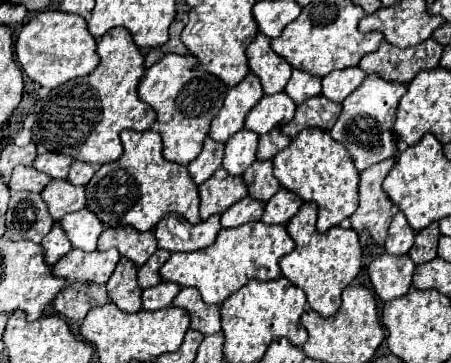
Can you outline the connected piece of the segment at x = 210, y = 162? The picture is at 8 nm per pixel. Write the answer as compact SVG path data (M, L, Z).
M206 138L202 152L196 156L196 160L192 160L186 166L190 176L192 176L192 180L196 184L202 184L204 180L208 180L220 168L222 156L224 156L224 144L212 142L212 138Z

